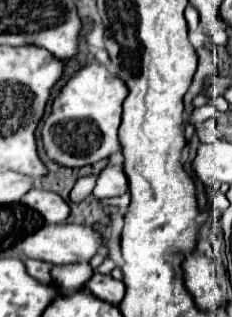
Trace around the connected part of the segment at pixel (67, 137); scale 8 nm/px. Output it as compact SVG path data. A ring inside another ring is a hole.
M96 60L78 68L60 88L60 94L52 102L50 116L44 118L40 138L46 156L60 166L76 168L94 164L98 160L110 158L114 152L120 152L122 148L118 142L118 126L126 94L126 84Z

